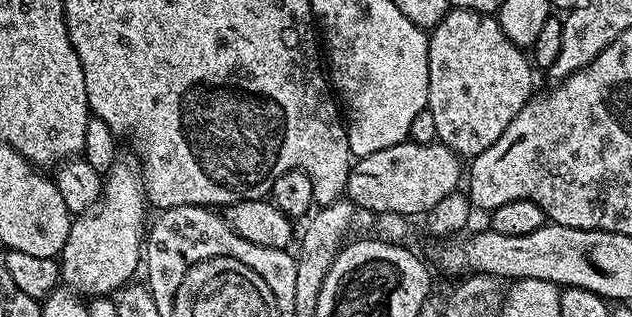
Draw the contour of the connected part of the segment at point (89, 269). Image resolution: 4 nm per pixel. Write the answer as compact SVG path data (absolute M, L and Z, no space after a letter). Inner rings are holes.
M116 163L105 175L102 198L88 213L78 214L71 222L69 239L65 239L61 254L62 284L68 285L72 294L87 299L122 290L138 269L140 272L145 257L147 209L142 176L129 166Z

